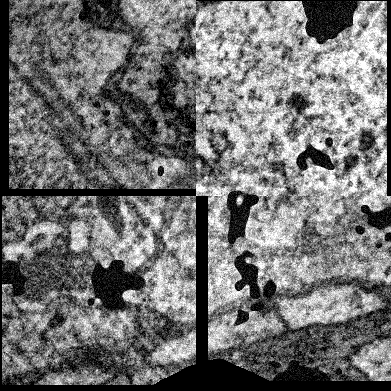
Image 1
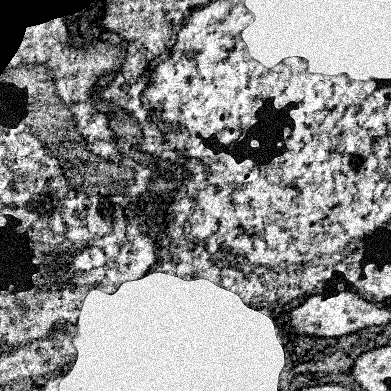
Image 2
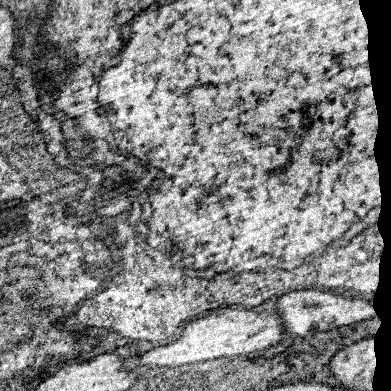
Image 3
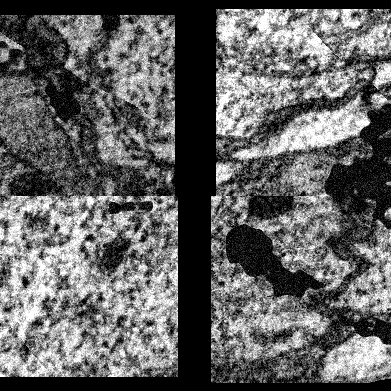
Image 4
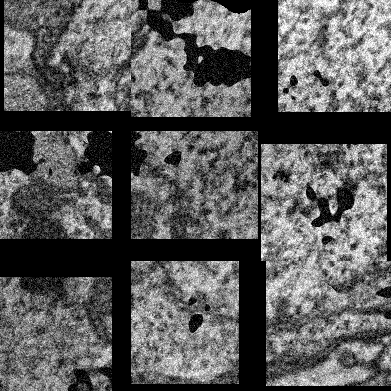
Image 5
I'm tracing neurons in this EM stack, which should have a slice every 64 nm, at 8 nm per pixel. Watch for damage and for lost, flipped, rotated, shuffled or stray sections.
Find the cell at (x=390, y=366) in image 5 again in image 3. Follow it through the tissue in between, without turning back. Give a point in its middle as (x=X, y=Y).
(x=306, y=312)

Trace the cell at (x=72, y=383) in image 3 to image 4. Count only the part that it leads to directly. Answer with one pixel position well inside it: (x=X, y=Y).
(x=373, y=352)

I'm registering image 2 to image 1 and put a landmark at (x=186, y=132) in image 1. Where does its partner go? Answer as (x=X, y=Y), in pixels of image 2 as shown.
(x=177, y=139)

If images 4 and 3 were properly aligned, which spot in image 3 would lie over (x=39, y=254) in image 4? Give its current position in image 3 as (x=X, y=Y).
(x=235, y=113)

